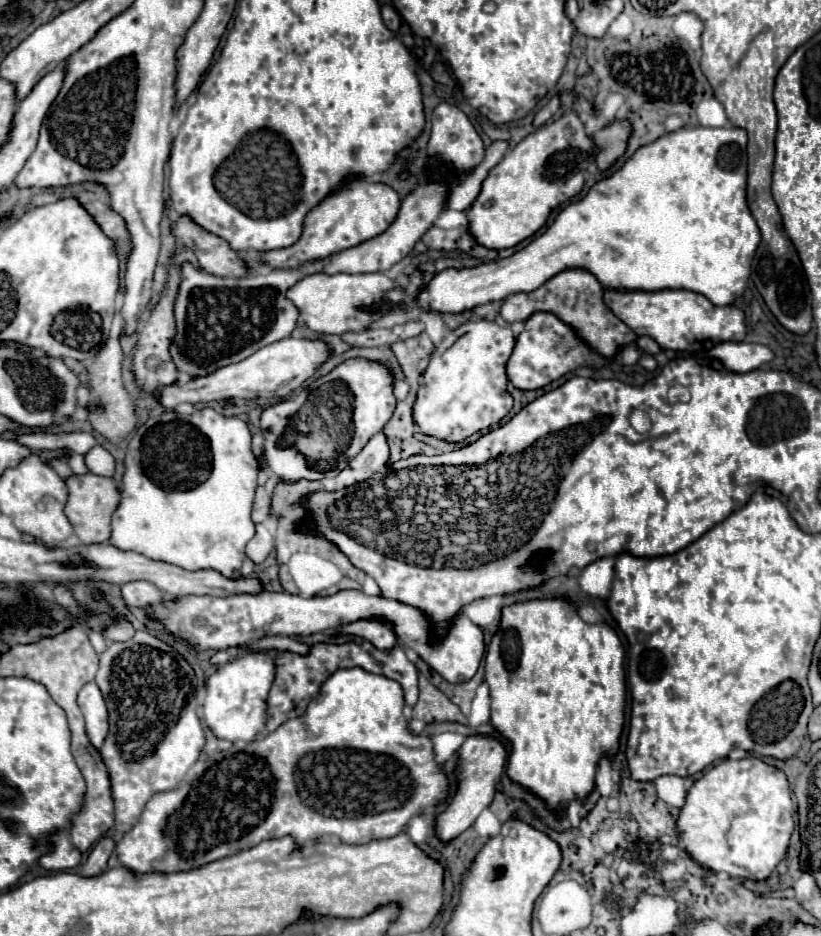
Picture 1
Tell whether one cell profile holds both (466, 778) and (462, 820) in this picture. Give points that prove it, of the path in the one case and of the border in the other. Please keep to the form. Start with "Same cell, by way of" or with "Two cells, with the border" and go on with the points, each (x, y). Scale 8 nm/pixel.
Same cell, by way of (467, 801)

